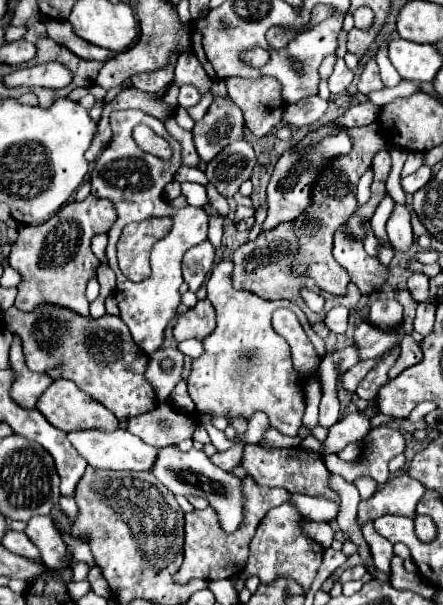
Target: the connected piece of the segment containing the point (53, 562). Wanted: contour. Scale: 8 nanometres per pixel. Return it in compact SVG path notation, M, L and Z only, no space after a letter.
M36 516L34 520L30 520L26 528L26 536L38 546L40 558L48 568L58 570L58 568L74 566L66 544L62 542L60 534L52 526L50 516Z

